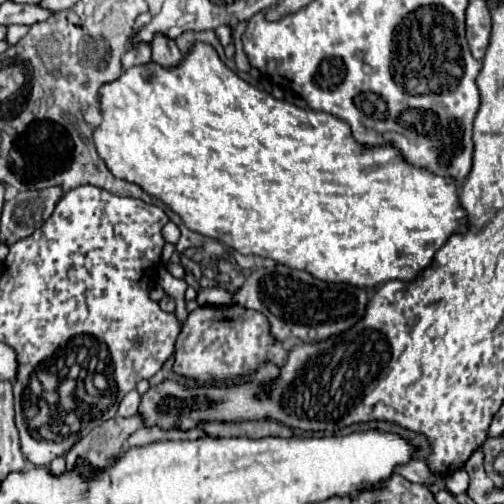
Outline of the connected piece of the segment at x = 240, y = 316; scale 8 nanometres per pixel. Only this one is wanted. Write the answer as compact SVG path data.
M230 304L230 306L200 306L194 312L188 314L186 322L182 324L182 332L176 340L176 352L174 352L174 366L172 370L180 376L194 378L196 382L224 382L238 376L252 376L260 364L272 362L278 368L284 366L288 356L288 350L284 344L270 334L270 324L264 318L262 312L256 310L244 310L242 306Z

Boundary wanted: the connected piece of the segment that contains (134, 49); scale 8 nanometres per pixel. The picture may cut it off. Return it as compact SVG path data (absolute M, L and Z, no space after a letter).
M146 42L130 44L130 48L122 54L122 68L130 68L134 64L146 64L150 62L150 46Z

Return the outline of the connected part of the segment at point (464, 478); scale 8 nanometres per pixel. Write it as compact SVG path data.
M460 468L448 476L448 490L450 492L454 492L454 490L466 492L468 490L468 472L464 468Z

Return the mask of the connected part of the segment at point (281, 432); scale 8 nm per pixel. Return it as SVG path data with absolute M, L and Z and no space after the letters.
M244 420L244 422L200 422L202 428L210 436L246 436L246 438L264 438L264 436L294 436L290 428L272 420Z

